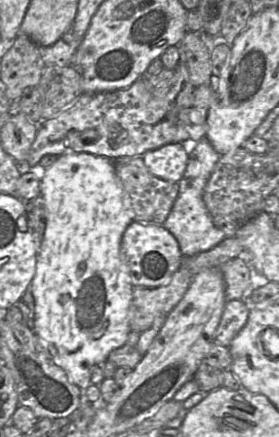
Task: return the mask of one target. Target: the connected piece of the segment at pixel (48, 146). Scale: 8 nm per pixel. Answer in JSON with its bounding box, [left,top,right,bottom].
[22,58,195,169]

